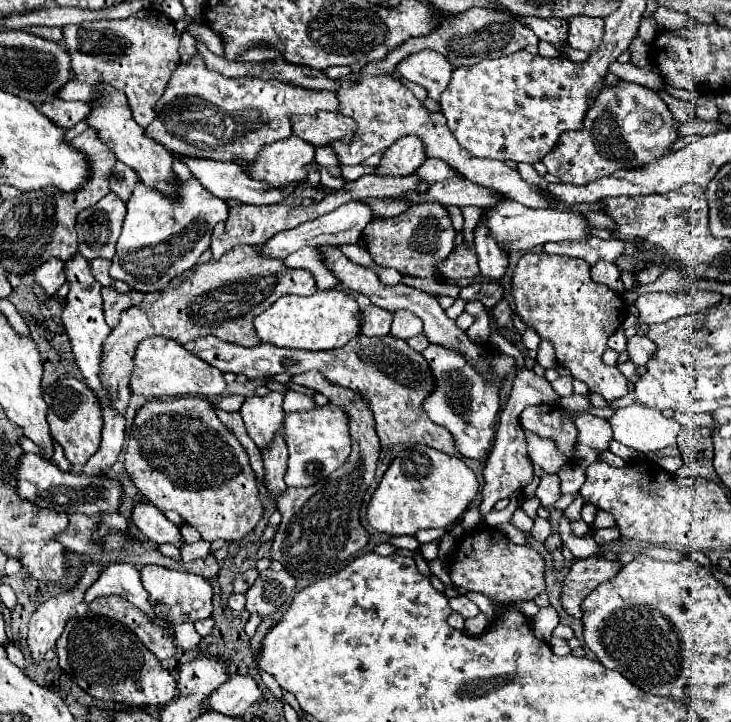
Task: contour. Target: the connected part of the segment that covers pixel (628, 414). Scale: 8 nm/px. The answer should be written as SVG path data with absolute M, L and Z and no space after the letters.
M641 404L619 408L609 422L615 440L643 454L675 446L679 434L685 430L677 420L665 418L659 410Z

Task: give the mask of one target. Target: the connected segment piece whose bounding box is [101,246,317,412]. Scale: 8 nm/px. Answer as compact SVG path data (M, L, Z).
M241 246L241 248L225 252L225 256L221 256L219 260L211 258L209 262L197 264L189 272L183 272L181 276L171 280L161 292L145 294L141 304L131 306L121 314L119 326L113 328L113 332L105 340L103 360L101 360L101 380L111 390L111 398L113 398L117 412L125 412L127 402L131 398L129 376L133 372L133 352L141 340L147 340L153 336L167 336L171 340L185 344L199 336L213 334L225 342L239 344L245 348L257 346L261 342L257 340L257 332L253 332L255 316L259 316L263 310L267 310L281 296L287 296L287 294L311 296L317 292L317 284L315 284L313 276L309 276L309 272L301 272L301 268L293 268L293 270L285 268L283 260L269 260L267 256L261 256L261 252L257 252L257 248L259 246Z

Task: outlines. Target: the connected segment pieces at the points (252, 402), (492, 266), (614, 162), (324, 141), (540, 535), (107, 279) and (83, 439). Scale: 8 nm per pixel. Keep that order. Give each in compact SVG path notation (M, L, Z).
M271 392L265 398L251 396L241 406L241 416L245 422L245 428L249 432L249 438L257 444L259 450L265 450L273 444L273 438L283 424L285 412L281 408L283 394Z
M477 224L473 230L473 236L475 236L475 248L477 248L481 274L487 278L501 278L507 270L505 252L497 248L497 240L493 240L489 232L485 232L485 224Z
M619 80L615 86L605 86L597 100L589 106L585 114L585 124L581 132L563 132L557 148L543 156L541 162L547 166L549 174L557 176L561 182L569 184L589 184L603 176L609 176L623 168L643 168L651 160L659 160L673 152L673 144L679 138L679 126L661 100L661 96L641 84Z
M319 112L315 118L293 116L291 120L293 134L313 146L329 146L333 140L345 140L345 144L349 144L349 140L353 140L353 132L357 132L357 124L339 112Z
M527 512L533 520L535 520L535 526L533 526L533 538L543 542L551 535L551 526L549 522L545 519L537 518L535 512Z
M97 258L91 262L91 272L93 276L103 284L103 286L111 286L113 284L113 278L109 276L109 260L103 260L103 258Z
M65 378L45 388L45 402L49 406L47 422L51 426L51 436L63 446L65 456L73 466L83 466L101 444L103 410L97 394L83 380Z

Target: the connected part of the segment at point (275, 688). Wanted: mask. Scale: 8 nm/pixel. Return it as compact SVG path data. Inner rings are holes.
M259 670L259 674L261 674L261 680L267 684L267 688L277 696L277 700L281 700L283 702L283 694L281 694L281 686L277 684L277 680L269 674L269 672L265 672L265 670Z

